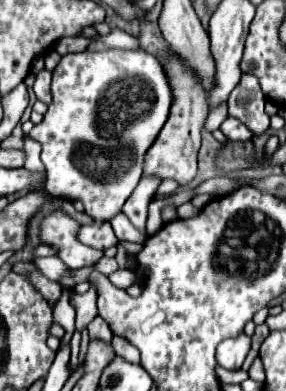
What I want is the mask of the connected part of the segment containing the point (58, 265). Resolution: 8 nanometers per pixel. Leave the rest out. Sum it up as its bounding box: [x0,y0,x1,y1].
[34,257,70,281]

